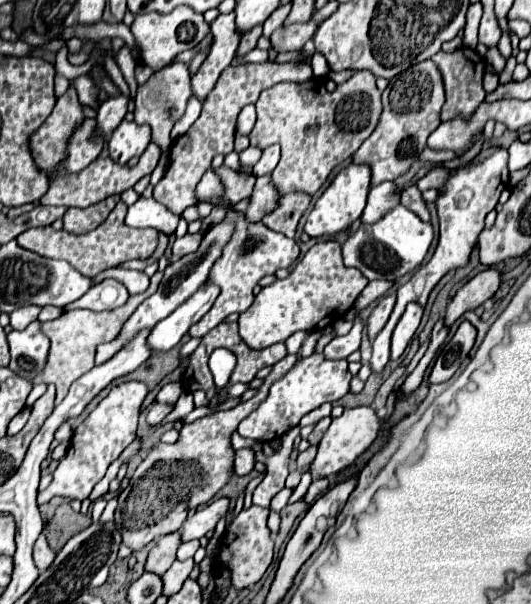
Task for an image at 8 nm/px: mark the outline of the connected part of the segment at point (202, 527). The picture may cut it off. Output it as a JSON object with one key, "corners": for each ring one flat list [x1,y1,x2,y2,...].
{"corners":[[217,499,205,509,199,509,193,517,187,517,187,521,181,527,181,541,191,541,191,539,201,539,205,537,207,531,215,529,217,521,225,517,229,511,229,499]]}

